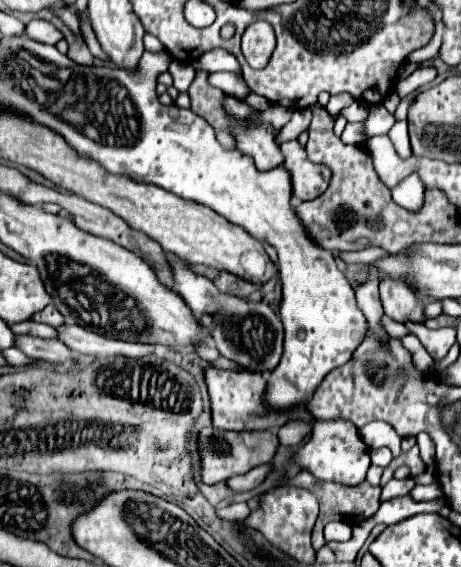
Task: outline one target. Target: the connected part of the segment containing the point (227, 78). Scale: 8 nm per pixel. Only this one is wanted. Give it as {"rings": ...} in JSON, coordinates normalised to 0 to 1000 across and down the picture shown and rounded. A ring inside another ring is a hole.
{"rings":[[[464,127],[464,131],[451,134],[451,141],[456,141],[460,152],[482,155],[490,166],[508,166],[525,176],[542,162],[542,155],[529,148],[529,141],[516,138],[512,131],[503,131],[503,127]]]}

